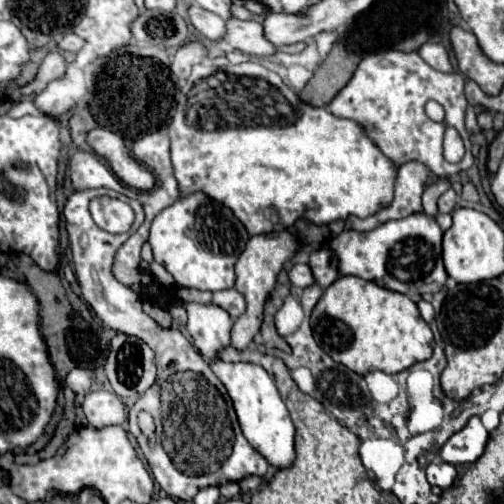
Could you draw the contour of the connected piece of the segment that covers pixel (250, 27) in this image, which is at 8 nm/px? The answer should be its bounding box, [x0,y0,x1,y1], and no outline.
[226,17,276,55]

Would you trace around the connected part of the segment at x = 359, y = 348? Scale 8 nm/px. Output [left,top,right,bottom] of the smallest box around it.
[310,277,434,375]

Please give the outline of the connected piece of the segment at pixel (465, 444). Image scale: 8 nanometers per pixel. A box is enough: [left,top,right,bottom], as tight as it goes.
[440,417,488,465]

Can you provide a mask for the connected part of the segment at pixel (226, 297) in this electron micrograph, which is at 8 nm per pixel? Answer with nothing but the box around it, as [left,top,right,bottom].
[212,289,246,319]

